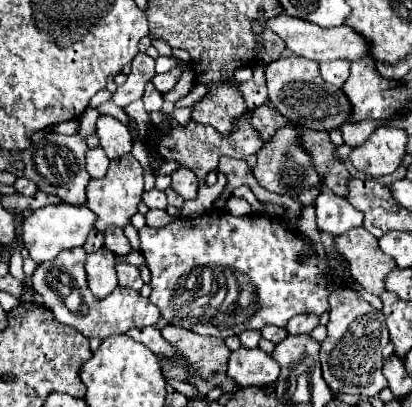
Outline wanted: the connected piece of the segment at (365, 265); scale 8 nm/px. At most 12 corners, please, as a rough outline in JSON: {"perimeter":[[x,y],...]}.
{"perimeter":[[352,228],[336,238],[352,278],[380,296],[396,268],[374,234]]}

